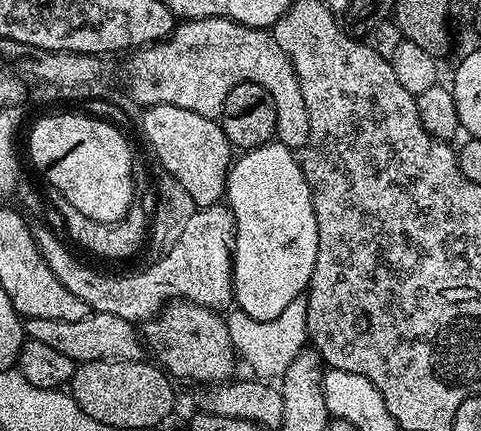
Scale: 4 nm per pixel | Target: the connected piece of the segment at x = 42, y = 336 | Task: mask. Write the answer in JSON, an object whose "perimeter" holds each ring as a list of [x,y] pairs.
{"perimeter":[[[89,312],[86,319],[34,319],[24,321],[24,336],[29,341],[46,343],[50,348],[57,350],[61,355],[70,355],[70,359],[77,363],[82,361],[138,361],[145,356],[145,346],[142,344],[141,334],[137,326],[126,319],[118,319],[118,315]]]}

